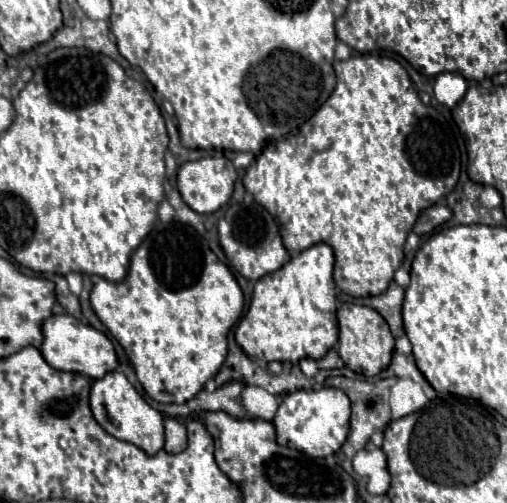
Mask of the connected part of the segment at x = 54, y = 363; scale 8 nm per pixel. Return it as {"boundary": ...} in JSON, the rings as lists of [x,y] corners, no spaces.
{"boundary":[[[54,314],[44,322],[42,330],[44,330],[44,342],[40,346],[40,352],[42,352],[44,360],[56,370],[80,372],[80,374],[96,380],[120,366],[118,354],[114,350],[114,344],[108,340],[108,336],[88,324],[82,324],[74,316]]]}

